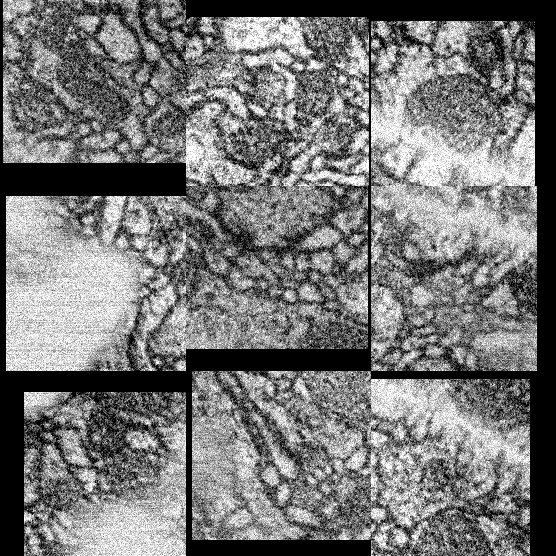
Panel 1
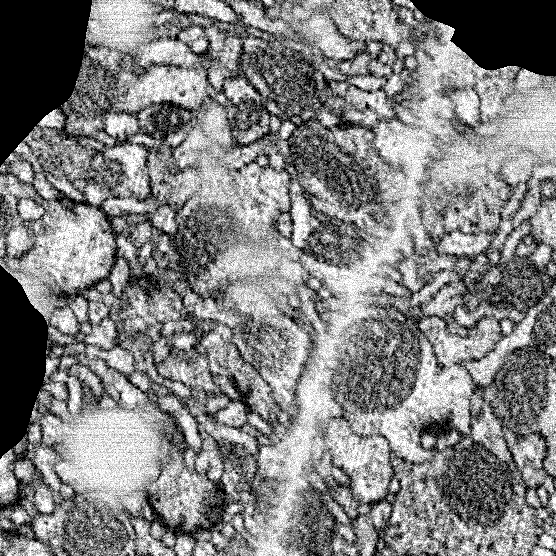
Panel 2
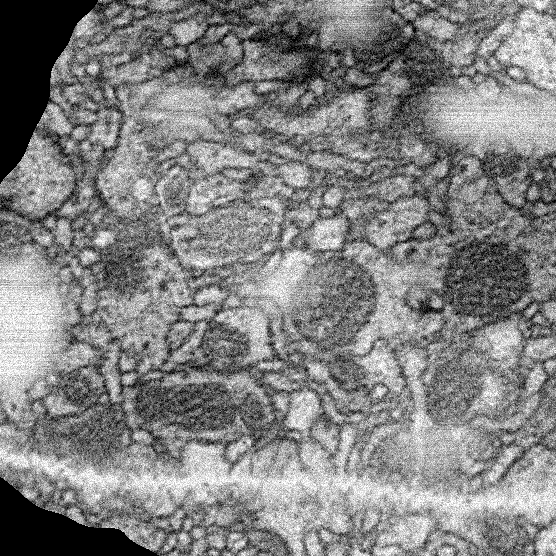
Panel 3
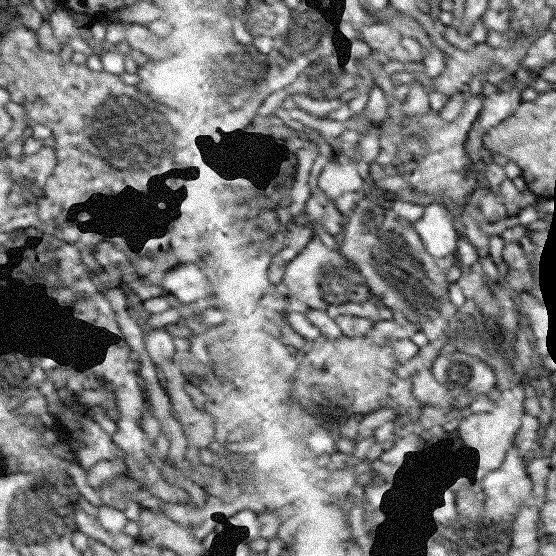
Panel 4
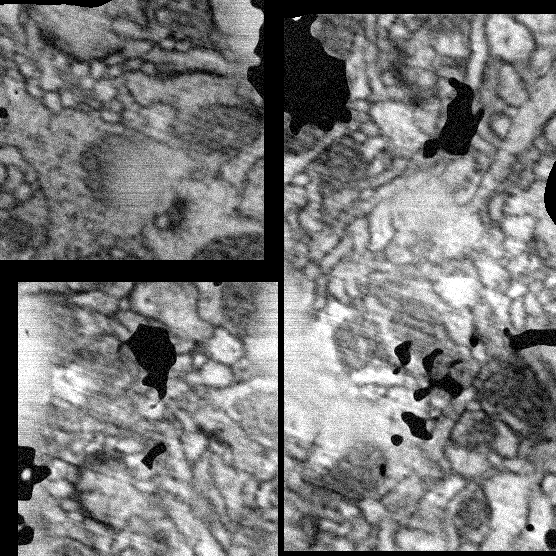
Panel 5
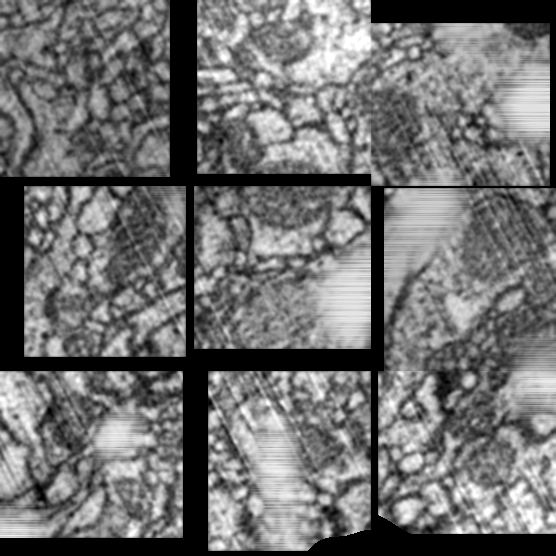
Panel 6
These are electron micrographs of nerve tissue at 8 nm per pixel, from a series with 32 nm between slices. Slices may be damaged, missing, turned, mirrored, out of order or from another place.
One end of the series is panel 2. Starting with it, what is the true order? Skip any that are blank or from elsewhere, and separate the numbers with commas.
2, 5, 3, 4, 1, 6

